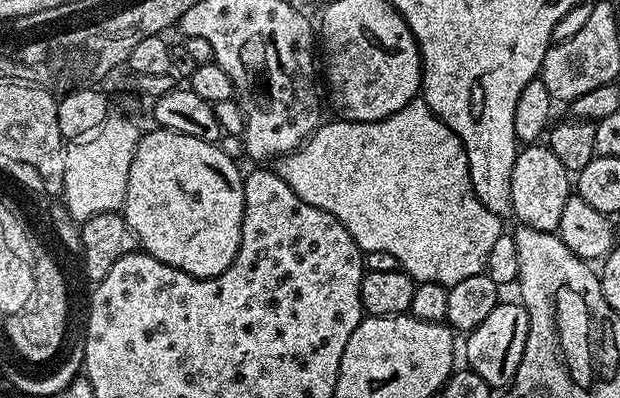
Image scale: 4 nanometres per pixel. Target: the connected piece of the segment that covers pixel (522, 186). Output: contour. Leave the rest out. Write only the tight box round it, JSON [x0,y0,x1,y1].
[509,145,573,232]

